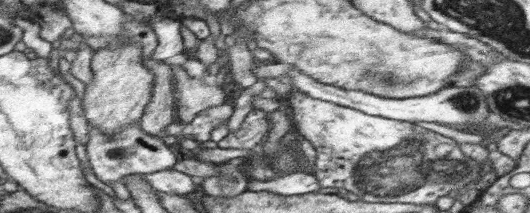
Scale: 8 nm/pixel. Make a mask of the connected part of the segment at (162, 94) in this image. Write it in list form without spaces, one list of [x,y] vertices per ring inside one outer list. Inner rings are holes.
[[[153,63],[151,69],[155,69],[155,77],[158,77],[159,85],[155,84],[155,93],[145,109],[145,115],[140,121],[140,127],[149,135],[163,139],[167,137],[165,129],[171,123],[177,122],[175,115],[176,97],[172,66],[163,63]]]

